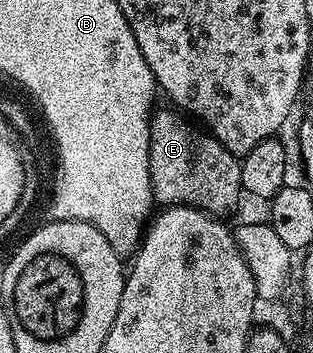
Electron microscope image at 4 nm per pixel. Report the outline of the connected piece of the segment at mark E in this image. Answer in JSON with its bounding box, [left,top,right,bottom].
[149,108,243,219]

